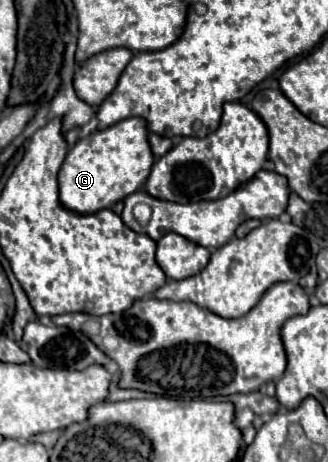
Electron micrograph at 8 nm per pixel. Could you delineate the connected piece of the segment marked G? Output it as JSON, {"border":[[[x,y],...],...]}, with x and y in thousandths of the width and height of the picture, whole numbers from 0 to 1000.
{"border":[[[427,253],[378,258],[329,279],[293,284],[280,297],[244,301],[207,327],[177,374],[183,435],[201,452],[232,461],[293,461],[421,413],[457,379],[463,353],[470,335],[451,318],[451,266]]]}

